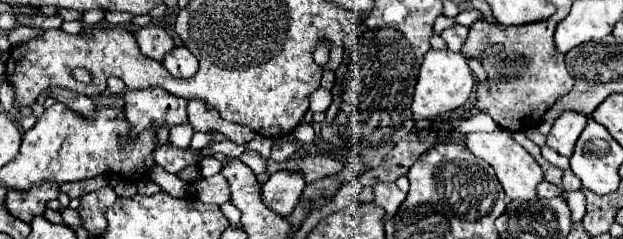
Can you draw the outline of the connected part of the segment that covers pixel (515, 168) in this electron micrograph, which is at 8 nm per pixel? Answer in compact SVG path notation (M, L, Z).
M497 129L493 133L467 133L461 137L461 141L467 145L467 149L481 157L483 161L487 161L493 169L495 169L495 175L499 179L499 183L503 185L505 189L505 195L509 199L523 199L523 201L529 201L533 197L537 197L535 189L537 185L543 181L543 171L541 167L537 165L537 161L519 145L513 141L511 133L505 131L505 129Z

